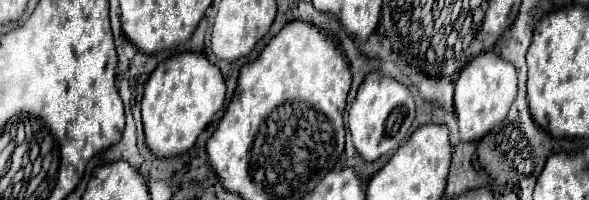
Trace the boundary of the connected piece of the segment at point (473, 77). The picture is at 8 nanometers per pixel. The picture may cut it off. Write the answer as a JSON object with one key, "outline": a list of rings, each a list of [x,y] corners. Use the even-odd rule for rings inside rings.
{"outline":[[[487,52],[487,54],[479,54],[479,58],[471,58],[471,62],[467,62],[467,66],[459,72],[459,76],[455,80],[455,114],[459,120],[461,140],[475,142],[475,140],[483,138],[495,124],[499,124],[507,116],[509,106],[515,100],[515,94],[517,94],[517,72],[509,62],[505,62],[495,52]]]}

